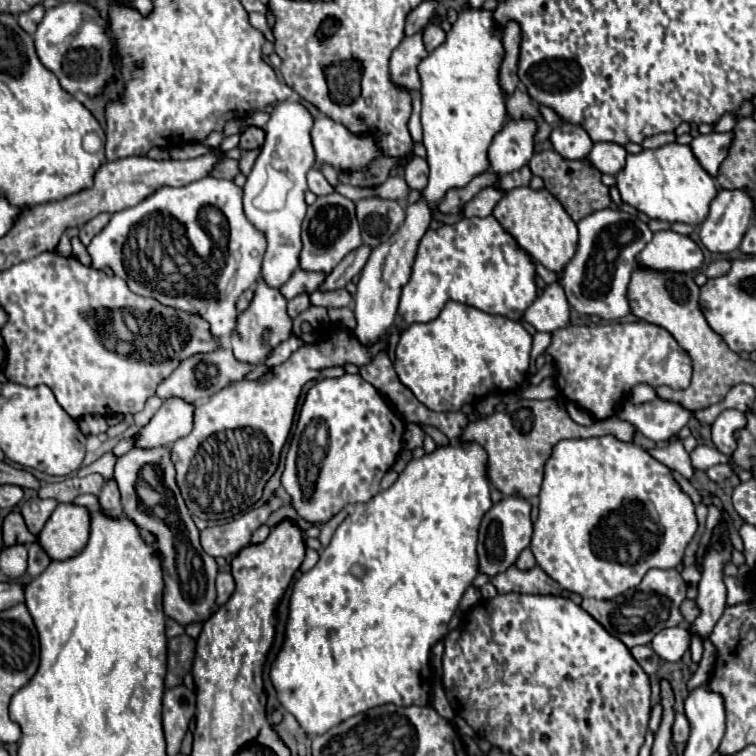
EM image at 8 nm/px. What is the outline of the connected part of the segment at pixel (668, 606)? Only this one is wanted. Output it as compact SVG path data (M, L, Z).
M650 569L638 587L614 599L582 599L582 609L588 611L610 635L618 637L628 649L634 645L648 645L650 639L668 627L682 623L680 603L686 599L686 581L676 569Z

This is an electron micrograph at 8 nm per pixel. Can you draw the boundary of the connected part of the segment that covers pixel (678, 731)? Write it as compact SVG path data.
M676 713L674 723L672 723L672 741L686 743L686 735L690 735L690 727L686 723L686 717L684 717L684 713Z

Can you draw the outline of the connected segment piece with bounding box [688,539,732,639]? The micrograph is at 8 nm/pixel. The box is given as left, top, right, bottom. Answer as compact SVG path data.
M716 539L704 557L702 581L698 585L698 597L696 597L700 615L688 625L690 635L706 639L714 629L716 621L722 617L722 611L726 609L726 587L722 583L722 569L724 563L730 561L730 553L732 553L730 541L726 539L722 545Z

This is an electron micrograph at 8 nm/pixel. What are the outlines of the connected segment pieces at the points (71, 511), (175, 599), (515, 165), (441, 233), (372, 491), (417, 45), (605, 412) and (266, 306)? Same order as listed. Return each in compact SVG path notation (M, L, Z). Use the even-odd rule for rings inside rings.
M60 503L46 521L38 543L54 561L66 561L76 557L90 537L90 509Z
M130 449L116 461L114 479L120 489L124 515L134 521L138 529L150 531L156 537L154 547L162 557L162 573L166 583L162 595L164 613L180 625L188 625L192 621L206 621L216 611L214 579L218 573L218 565L214 557L204 553L204 549L200 547L198 529L174 479L170 449Z
M510 121L494 139L488 149L488 163L490 169L498 175L512 173L524 165L534 155L534 121Z
M494 215L488 217L472 217L460 219L454 225L442 225L438 229L428 229L420 239L416 249L416 257L412 263L412 273L408 283L402 287L400 295L400 317L410 323L428 323L438 317L442 307L448 301L460 301L464 305L476 307L484 313L502 315L508 319L522 319L524 311L536 299L536 267L532 257L516 243L516 239L496 221Z
M344 373L342 377L318 379L306 393L300 409L296 431L290 441L286 465L282 473L282 487L292 497L292 505L300 517L320 525L334 517L350 499L370 499L380 491L380 479L392 467L402 449L404 421L390 409L386 399L358 373Z
M414 33L410 37L404 37L402 43L394 49L390 57L390 71L396 85L406 87L410 91L420 89L420 75L418 75L418 63L426 59L428 51L422 43L422 33Z
M646 321L606 323L596 327L568 325L552 333L548 353L556 361L556 383L560 393L568 401L590 411L598 421L612 417L628 397L628 391L638 383L686 389L692 377L690 355L664 327Z
M260 279L252 303L244 313L240 313L238 331L230 339L234 357L240 363L250 363L250 365L264 363L268 359L268 355L272 353L272 349L276 349L282 341L286 341L290 337L290 333L292 333L292 317L286 311L284 295L278 289L266 287L266 283L262 283L262 279Z

